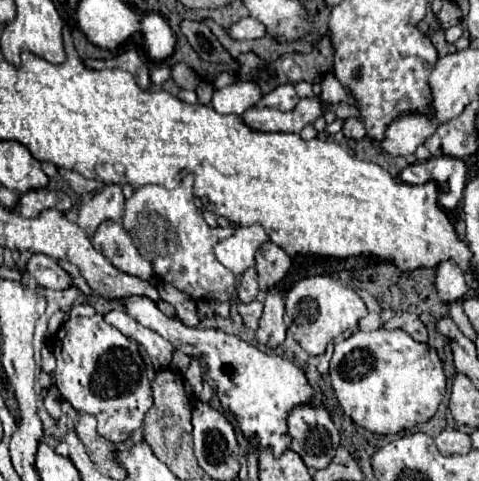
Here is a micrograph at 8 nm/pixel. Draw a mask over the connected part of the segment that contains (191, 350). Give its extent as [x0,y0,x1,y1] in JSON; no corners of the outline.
[119,295,315,457]

